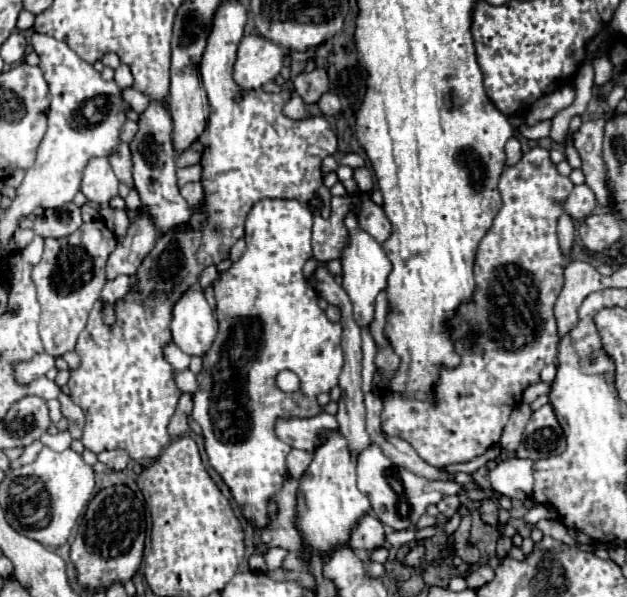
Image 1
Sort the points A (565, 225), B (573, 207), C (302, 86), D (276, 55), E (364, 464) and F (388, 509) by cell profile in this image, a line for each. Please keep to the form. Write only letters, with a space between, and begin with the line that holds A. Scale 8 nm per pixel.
A
B
C
D
E F

